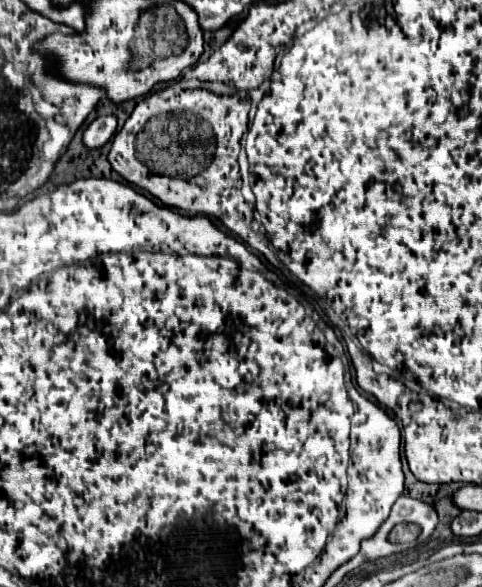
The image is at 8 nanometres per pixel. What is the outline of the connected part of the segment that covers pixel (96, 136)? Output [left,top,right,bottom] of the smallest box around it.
[82,116,116,150]

